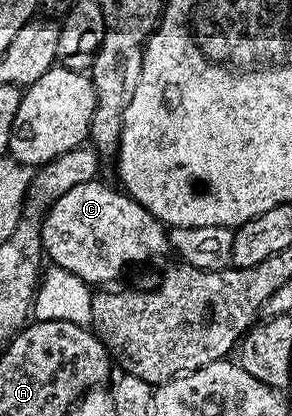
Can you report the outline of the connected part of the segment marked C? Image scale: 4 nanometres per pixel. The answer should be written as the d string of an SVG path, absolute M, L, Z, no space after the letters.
M101 180L76 184L64 192L52 203L40 222L40 246L51 259L53 265L67 270L69 274L80 276L87 284L102 282L98 284L110 284L114 277L121 272L125 266L133 262L146 262L149 258L158 258L162 253L170 250L170 236L167 227L159 222L152 212L148 212L129 194L121 189L113 190L105 186Z

